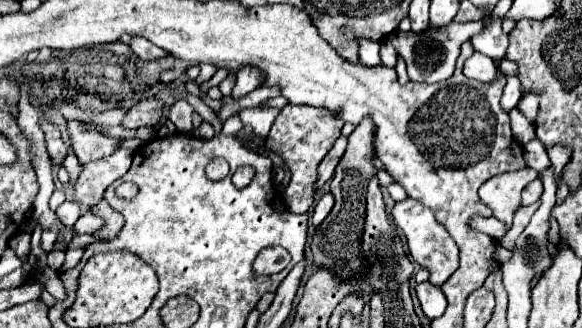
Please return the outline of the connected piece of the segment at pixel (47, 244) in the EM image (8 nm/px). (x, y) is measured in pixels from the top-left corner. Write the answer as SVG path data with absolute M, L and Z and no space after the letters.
M56 225L51 226L48 229L43 229L41 235L41 245L43 250L48 254L53 250L54 243L58 236L58 228Z

